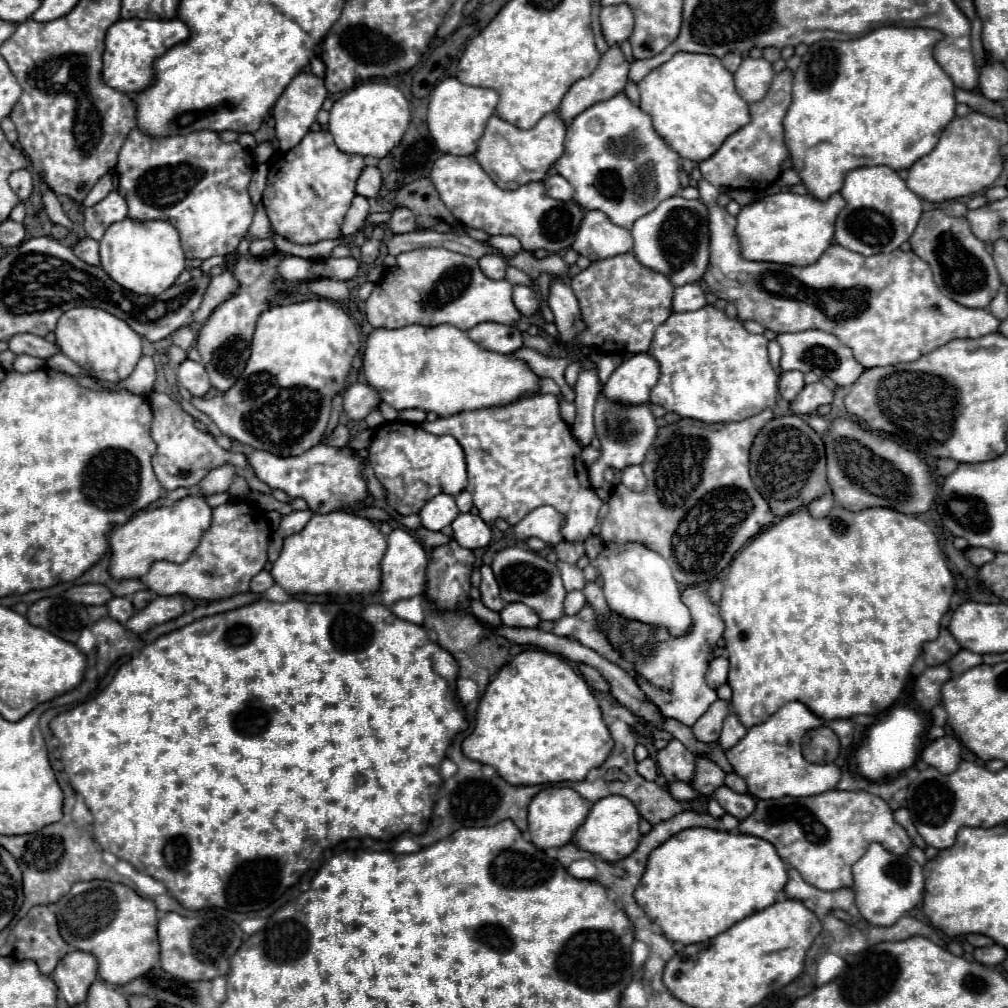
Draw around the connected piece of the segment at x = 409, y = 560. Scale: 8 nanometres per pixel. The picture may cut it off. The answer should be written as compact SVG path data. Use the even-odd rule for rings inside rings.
M393 529L389 535L387 535L387 551L385 551L385 557L381 561L381 601L391 607L393 603L401 601L401 599L409 599L409 597L415 597L415 595L421 595L423 589L425 589L425 581L427 581L427 553L423 549L423 543L407 529Z

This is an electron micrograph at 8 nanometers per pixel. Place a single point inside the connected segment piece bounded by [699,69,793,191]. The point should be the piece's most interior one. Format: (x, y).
(751, 158)

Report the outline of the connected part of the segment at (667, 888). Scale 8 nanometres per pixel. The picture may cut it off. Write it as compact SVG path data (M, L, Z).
M697 827L673 835L649 855L647 871L635 889L635 899L649 915L649 919L663 929L665 937L689 945L709 941L751 913L767 909L777 901L777 895L783 891L785 883L785 863L769 841L745 833L727 833Z

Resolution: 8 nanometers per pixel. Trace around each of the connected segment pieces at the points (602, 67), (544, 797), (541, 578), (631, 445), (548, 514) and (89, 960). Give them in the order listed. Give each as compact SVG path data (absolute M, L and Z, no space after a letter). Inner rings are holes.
M609 47L601 55L597 69L589 77L579 79L569 87L557 113L565 119L565 123L571 123L573 117L585 111L589 105L623 91L627 85L627 73L629 61L625 59L621 47Z
M547 787L547 789L539 791L533 797L533 801L529 803L529 833L531 833L531 841L539 849L567 845L573 839L575 831L583 825L587 813L589 813L589 807L587 807L585 799L577 791L573 791L571 787Z
M507 547L507 549L501 549L499 553L493 555L491 569L493 569L495 579L499 583L503 601L525 603L543 621L557 621L557 619L563 617L563 601L565 601L567 591L563 587L561 573L559 573L559 567L555 563L547 561L543 555L539 555L531 549Z
M603 391L597 397L595 405L595 435L599 439L599 465L611 467L615 471L623 471L629 465L641 465L645 459L645 453L649 451L649 445L653 445L657 437L657 421L655 415L651 413L649 405L625 405L617 401L609 401Z
M543 505L533 509L527 517L523 517L517 525L515 525L515 533L521 539L529 539L529 537L537 537L545 543L561 543L561 525L565 523L565 517L561 513L557 513L557 509L553 509L551 505Z
M71 951L57 963L51 979L59 989L59 997L71 1007L79 1005L85 1001L91 983L97 979L97 959L85 951Z

